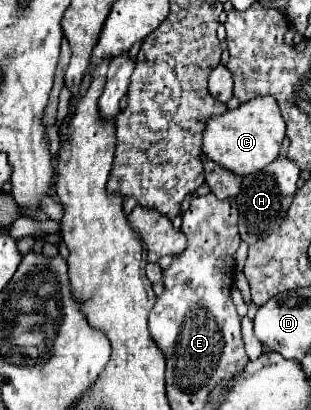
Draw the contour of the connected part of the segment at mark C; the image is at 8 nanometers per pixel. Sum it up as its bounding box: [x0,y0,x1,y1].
[202,96,286,176]

